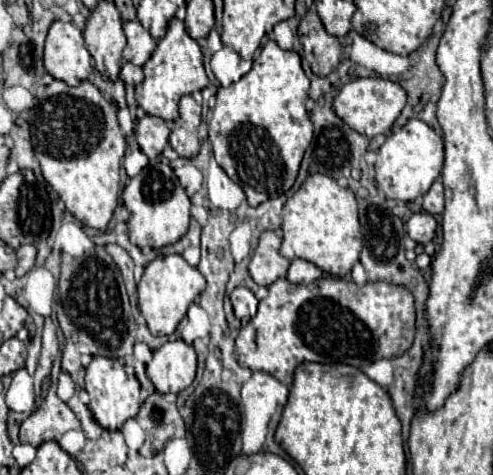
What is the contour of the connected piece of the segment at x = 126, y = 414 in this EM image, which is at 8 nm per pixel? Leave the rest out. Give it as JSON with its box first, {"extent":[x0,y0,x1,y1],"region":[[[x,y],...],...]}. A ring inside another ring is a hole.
{"extent":[85,356,141,430],"region":[[[95,356],[87,366],[85,390],[89,394],[89,410],[99,426],[105,430],[121,430],[129,418],[135,418],[141,406],[139,400],[139,382],[129,382],[129,376],[119,360]]]}

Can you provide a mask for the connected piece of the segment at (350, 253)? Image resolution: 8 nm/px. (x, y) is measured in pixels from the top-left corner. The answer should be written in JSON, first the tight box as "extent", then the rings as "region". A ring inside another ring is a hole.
{"extent":[281,174,361,278],"region":[[[311,174],[301,188],[283,206],[283,244],[281,256],[303,258],[317,264],[323,272],[345,278],[361,252],[361,226],[357,218],[357,200],[349,188],[341,188],[331,176]]]}

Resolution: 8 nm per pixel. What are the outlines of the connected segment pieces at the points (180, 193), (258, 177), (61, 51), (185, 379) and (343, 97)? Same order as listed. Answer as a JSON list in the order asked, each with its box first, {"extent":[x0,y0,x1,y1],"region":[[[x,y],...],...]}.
[{"extent":[123,164,189,248],"region":[[[153,164],[141,170],[139,176],[131,178],[123,190],[123,204],[129,210],[129,240],[143,248],[163,248],[175,244],[179,238],[185,236],[189,228],[189,196],[185,194],[183,186],[179,184],[177,176],[169,168],[169,164]]]},{"extent":[209,40,313,206],"region":[[[273,40],[261,48],[259,58],[253,60],[253,68],[243,76],[243,80],[217,90],[213,120],[209,122],[209,140],[217,164],[243,188],[249,206],[259,206],[269,198],[277,198],[293,186],[305,148],[313,138],[313,122],[305,110],[307,92],[309,78],[301,68],[299,54],[295,50],[281,50]]]},{"extent":[45,22,93,86],"region":[[[53,22],[45,40],[45,70],[69,86],[79,86],[93,72],[81,30],[71,22]]]},{"extent":[147,340,197,394],"region":[[[183,340],[163,344],[153,352],[153,360],[147,364],[147,376],[159,394],[179,394],[195,380],[195,370],[197,354],[193,346]]]},{"extent":[333,78,407,138],"region":[[[357,78],[347,82],[341,92],[337,94],[333,106],[337,116],[347,122],[351,128],[355,128],[359,134],[365,134],[367,138],[373,138],[381,132],[389,132],[397,116],[401,114],[403,106],[407,102],[407,92],[391,80],[383,78]]]}]

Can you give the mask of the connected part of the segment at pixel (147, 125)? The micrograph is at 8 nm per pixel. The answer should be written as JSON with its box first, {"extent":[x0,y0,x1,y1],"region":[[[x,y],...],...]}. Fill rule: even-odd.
{"extent":[135,116,169,158],"region":[[[145,116],[145,118],[137,120],[137,124],[135,124],[135,138],[137,138],[139,148],[149,158],[155,158],[163,152],[167,140],[169,140],[169,128],[163,118]]]}

